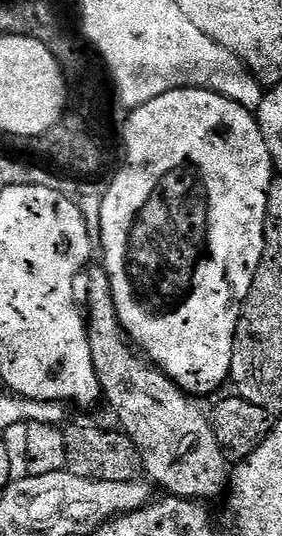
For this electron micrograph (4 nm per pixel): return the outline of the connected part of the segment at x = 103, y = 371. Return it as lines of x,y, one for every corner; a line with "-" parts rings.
93,265
88,268
89,280
85,283
85,295
89,298
87,307
87,326
89,328
89,344
91,345
91,361
95,365
95,373
99,377
99,385
104,402
109,402
113,415
118,419
120,430
129,436
130,441
141,458
142,472
150,484
162,487
162,492
179,499
206,501
213,499
222,490
226,490
231,474
223,449
219,449
219,441
215,441
215,433
210,416
200,407
198,400
186,395
177,384
154,367
138,348
131,342
131,336
125,332
119,321
119,313
115,313
115,297
111,293
111,281
104,266

